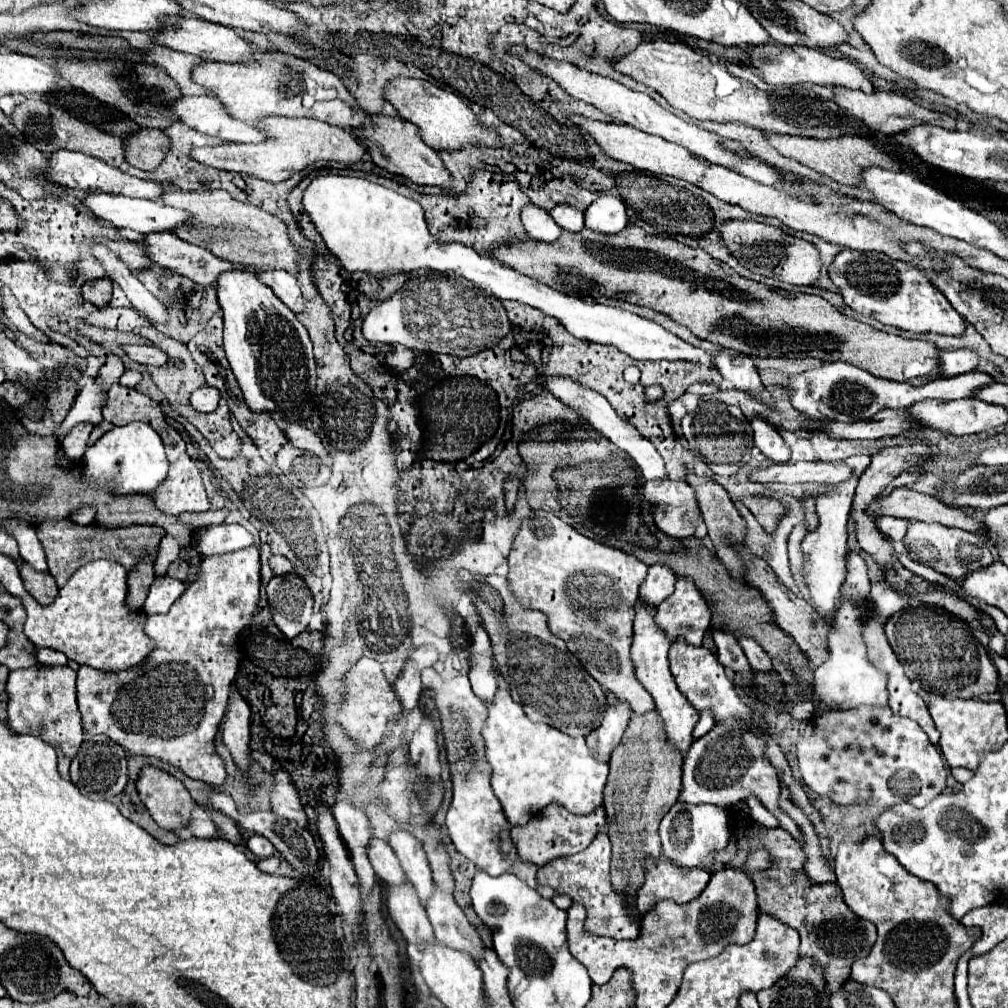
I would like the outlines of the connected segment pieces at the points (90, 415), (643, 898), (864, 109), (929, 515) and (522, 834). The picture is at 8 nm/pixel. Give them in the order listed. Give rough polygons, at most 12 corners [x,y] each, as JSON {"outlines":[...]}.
{"outlines":[[[95,380],[79,392],[53,438],[79,422],[101,422],[105,392]],[[665,854],[645,858],[637,910],[687,904],[707,886],[705,870],[681,870]],[[833,88],[835,102],[871,130],[901,134],[955,118],[897,92]],[[893,488],[869,514],[939,522],[971,532],[983,526],[961,510],[909,488]],[[549,804],[511,840],[523,862],[543,866],[585,850],[605,808],[575,816]]]}

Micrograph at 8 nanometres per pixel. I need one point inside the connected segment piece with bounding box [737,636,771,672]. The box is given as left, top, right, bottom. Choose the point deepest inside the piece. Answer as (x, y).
(755, 654)

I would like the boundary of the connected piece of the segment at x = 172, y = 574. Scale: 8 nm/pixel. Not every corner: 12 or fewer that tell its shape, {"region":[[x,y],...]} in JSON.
{"region":[[177,558],[169,564],[165,576],[187,582],[189,564]]}

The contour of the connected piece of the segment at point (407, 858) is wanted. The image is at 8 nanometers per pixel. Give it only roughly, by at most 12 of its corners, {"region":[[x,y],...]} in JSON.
{"region":[[409,830],[387,842],[425,904],[433,888],[431,866]]}

